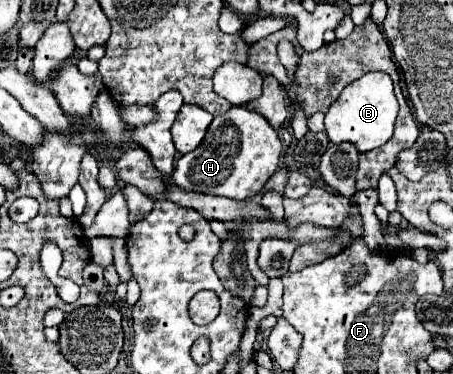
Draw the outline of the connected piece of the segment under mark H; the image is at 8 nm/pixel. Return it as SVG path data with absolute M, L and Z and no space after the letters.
M233 105L227 113L213 119L197 149L179 157L173 181L183 191L225 195L239 201L251 199L261 193L267 179L277 171L279 159L281 141L269 121L243 105Z

